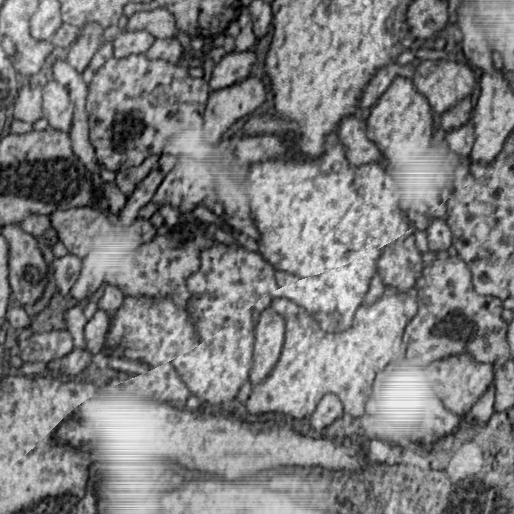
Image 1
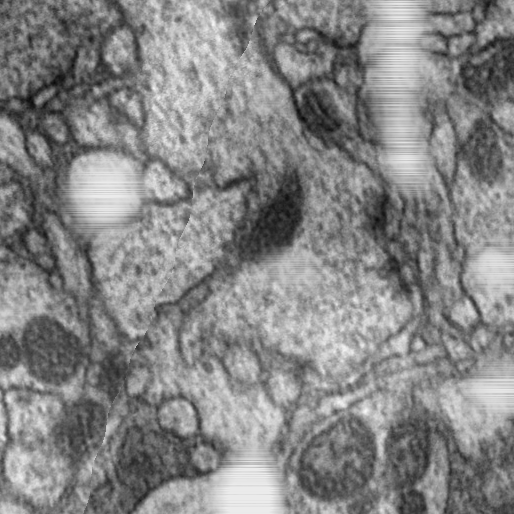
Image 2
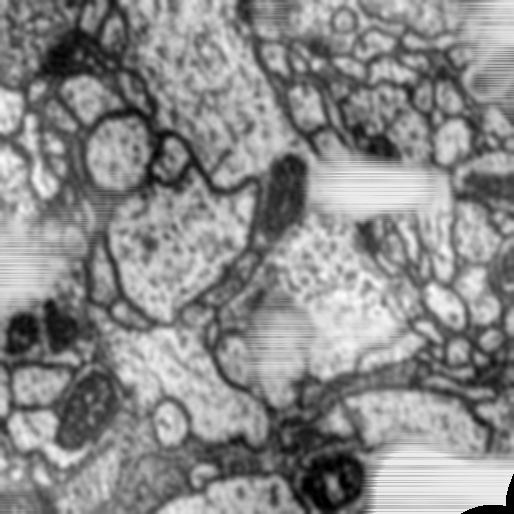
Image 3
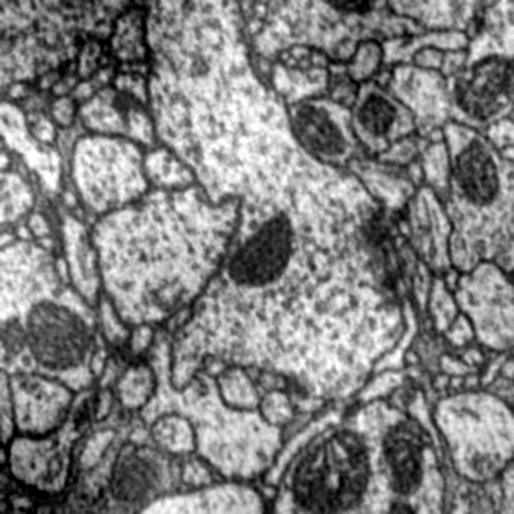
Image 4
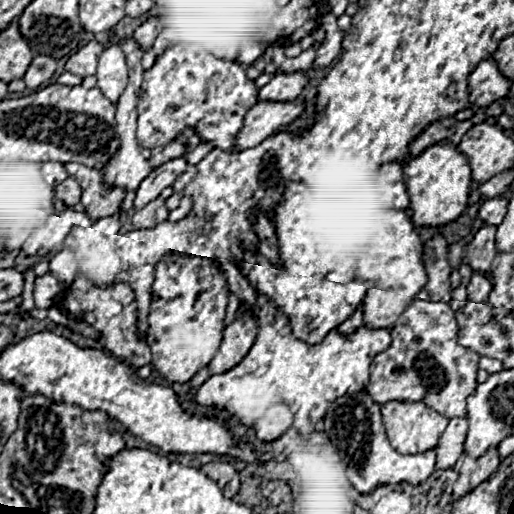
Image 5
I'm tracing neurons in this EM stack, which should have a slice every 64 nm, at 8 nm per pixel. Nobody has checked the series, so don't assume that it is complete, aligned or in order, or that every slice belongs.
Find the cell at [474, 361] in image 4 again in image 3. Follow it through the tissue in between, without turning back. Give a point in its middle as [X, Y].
[491, 339]

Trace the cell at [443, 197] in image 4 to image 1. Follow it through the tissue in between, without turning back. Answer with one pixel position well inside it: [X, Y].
[57, 106]

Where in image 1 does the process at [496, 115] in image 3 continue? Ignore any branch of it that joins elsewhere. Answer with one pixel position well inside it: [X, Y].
[28, 108]

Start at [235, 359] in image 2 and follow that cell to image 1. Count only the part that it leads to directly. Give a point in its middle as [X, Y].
[268, 337]

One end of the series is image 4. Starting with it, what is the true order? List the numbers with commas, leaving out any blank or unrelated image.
4, 2, 3, 5, 1

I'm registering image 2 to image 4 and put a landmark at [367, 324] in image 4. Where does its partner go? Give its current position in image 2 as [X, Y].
[373, 308]

